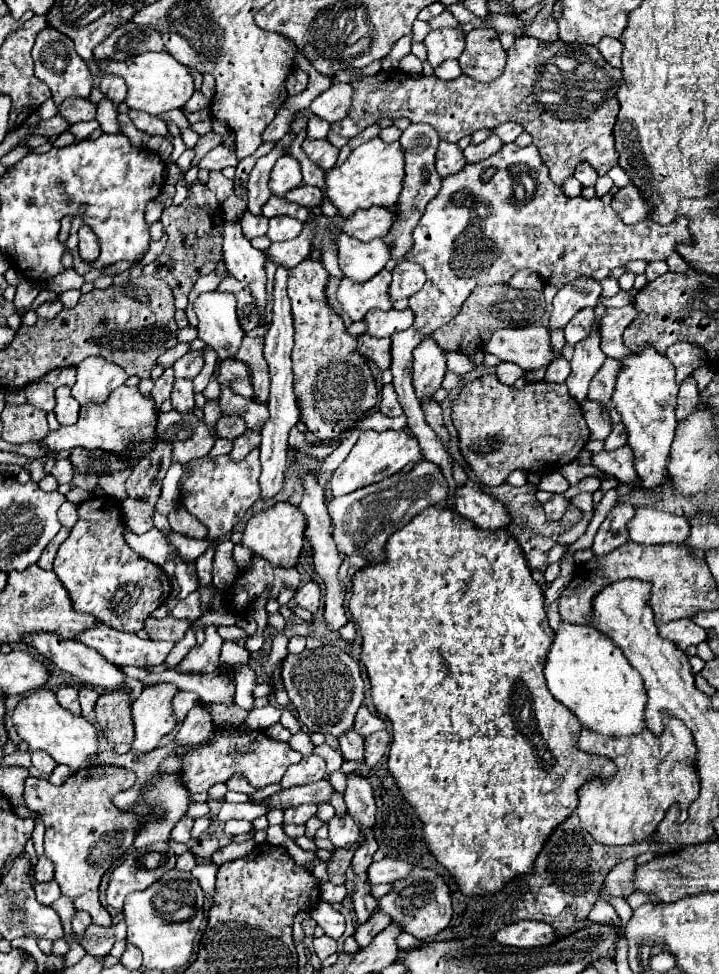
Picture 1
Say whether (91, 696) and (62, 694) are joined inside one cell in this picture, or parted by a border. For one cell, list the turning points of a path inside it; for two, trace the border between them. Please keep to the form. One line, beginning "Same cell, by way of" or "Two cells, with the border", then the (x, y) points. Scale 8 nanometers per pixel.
Two cells, with the border (78, 688), (78, 699), (81, 705), (81, 715)

